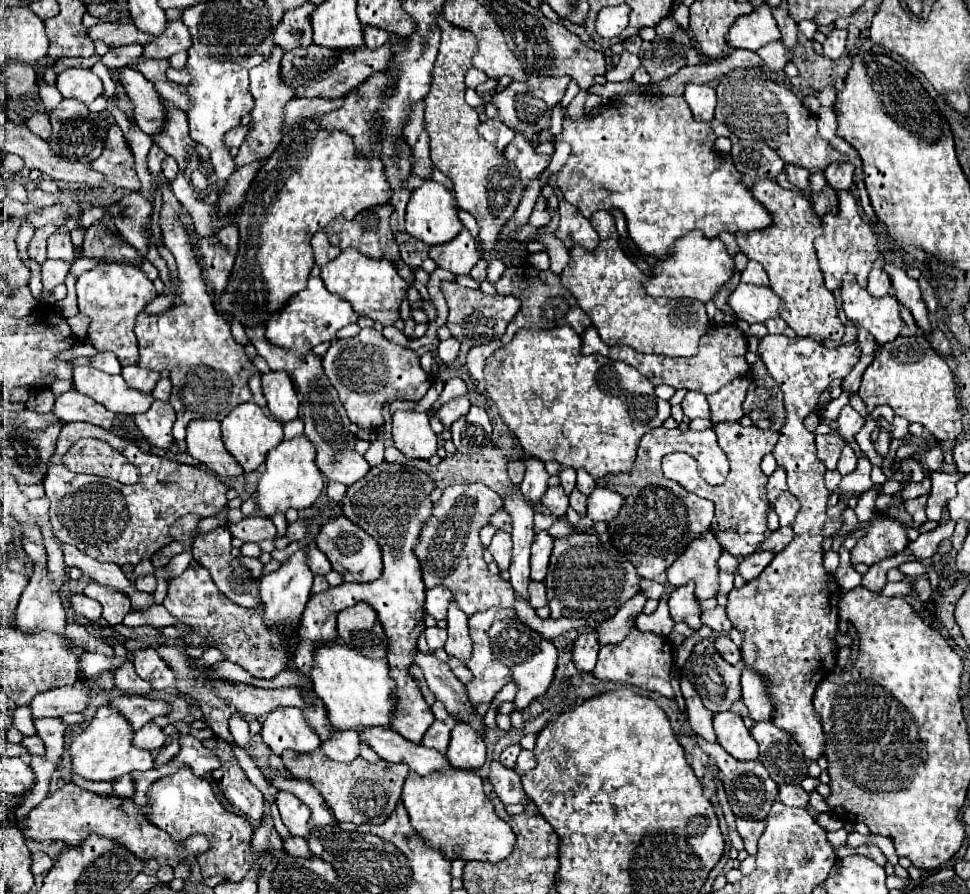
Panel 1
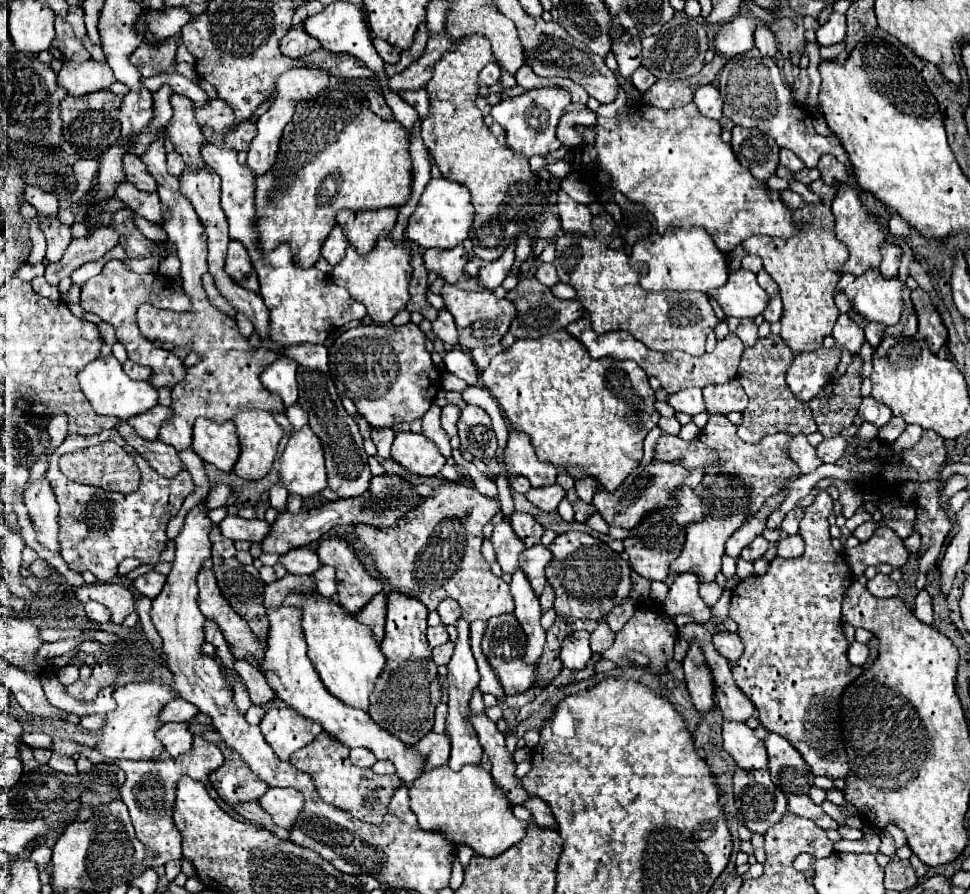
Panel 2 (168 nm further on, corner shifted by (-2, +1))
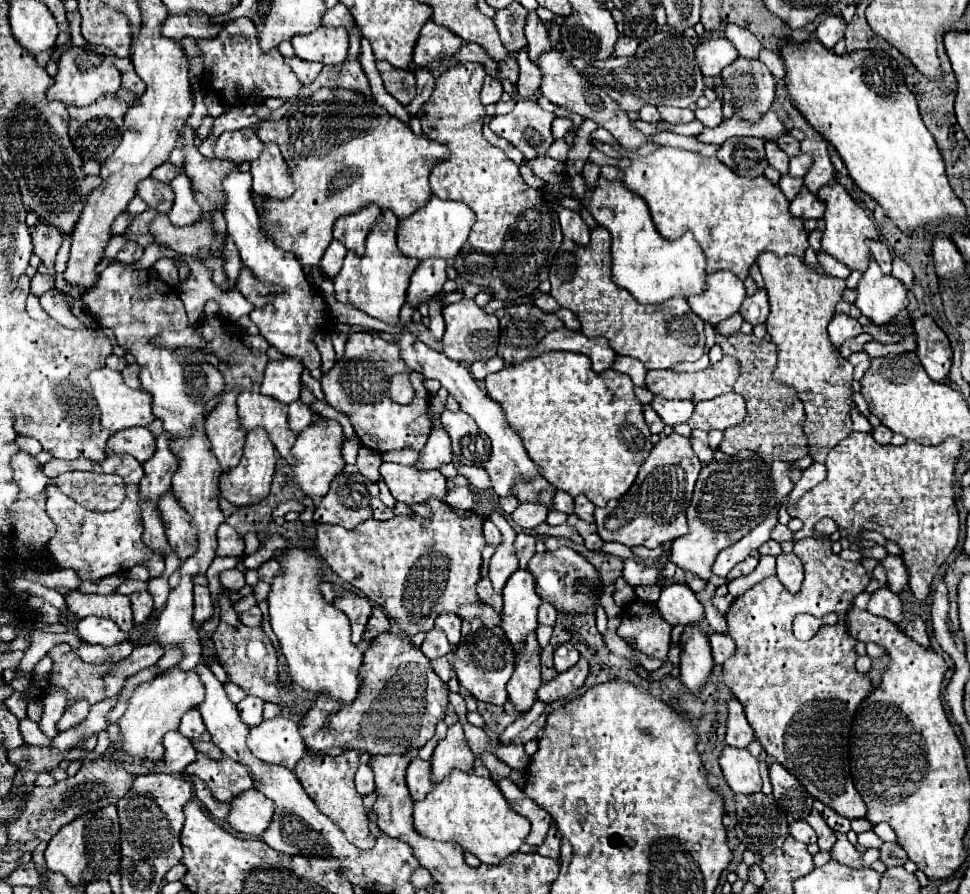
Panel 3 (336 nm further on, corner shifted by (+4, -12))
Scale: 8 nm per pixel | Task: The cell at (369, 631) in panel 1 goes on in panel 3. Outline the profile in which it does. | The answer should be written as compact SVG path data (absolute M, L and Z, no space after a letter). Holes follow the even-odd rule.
M373 608L373 612L371 612L371 618L369 618L369 622L367 622L367 630L365 630L365 634L363 634L363 640L365 642L373 642L379 634L383 634L383 632L387 632L389 630L389 620L387 620L387 616L383 614L383 610L381 608Z

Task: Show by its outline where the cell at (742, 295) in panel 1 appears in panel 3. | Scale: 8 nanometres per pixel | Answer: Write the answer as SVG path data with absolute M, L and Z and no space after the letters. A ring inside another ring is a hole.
M721 270L709 274L705 282L705 292L699 296L689 296L687 304L701 320L715 326L733 316L745 296L747 294L743 282L735 278L735 274L731 274L729 270Z

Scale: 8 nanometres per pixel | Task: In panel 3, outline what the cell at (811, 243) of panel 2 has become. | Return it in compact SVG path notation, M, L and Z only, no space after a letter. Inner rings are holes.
M763 252L763 254L759 254L757 264L761 268L761 274L765 280L765 290L769 294L769 302L771 302L771 314L769 314L765 326L767 326L767 332L771 334L771 340L779 352L779 362L773 370L773 380L777 384L785 384L785 386L791 386L797 390L797 396L803 402L805 414L807 414L803 432L807 436L809 456L815 462L825 462L827 452L853 432L851 416L849 416L851 414L851 394L853 394L853 388L851 388L853 366L839 354L839 350L831 344L829 334L827 334L827 324L831 322L831 318L835 314L837 302L841 300L841 294L845 290L845 280L833 278L833 276L821 276L821 274L813 272L811 268L807 268L805 262L795 256L779 258L771 252Z

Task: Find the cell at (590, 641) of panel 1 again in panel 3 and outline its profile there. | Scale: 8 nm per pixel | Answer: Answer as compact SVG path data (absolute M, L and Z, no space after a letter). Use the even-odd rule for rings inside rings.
M561 644L555 650L555 670L565 672L579 662L579 652L571 644Z

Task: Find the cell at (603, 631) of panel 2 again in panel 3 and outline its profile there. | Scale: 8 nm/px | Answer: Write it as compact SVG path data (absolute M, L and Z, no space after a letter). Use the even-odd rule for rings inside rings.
M581 658L577 662L577 666L573 666L571 670L565 670L561 674L557 674L553 680L549 680L547 684L543 684L539 688L539 694L537 698L545 704L551 704L559 698L565 698L567 694L571 694L575 688L583 686L585 678L587 678L587 672L589 672L589 662L585 658Z

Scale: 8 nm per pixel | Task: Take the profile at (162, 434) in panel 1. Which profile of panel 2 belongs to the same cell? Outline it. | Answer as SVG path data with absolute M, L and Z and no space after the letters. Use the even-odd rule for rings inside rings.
M155 405L153 409L149 409L149 413L141 413L139 417L131 417L131 419L127 419L127 421L135 427L135 431L137 431L143 439L153 441L153 439L159 437L161 425L163 425L167 419L171 419L171 415L173 415L173 409L171 409L171 407Z

